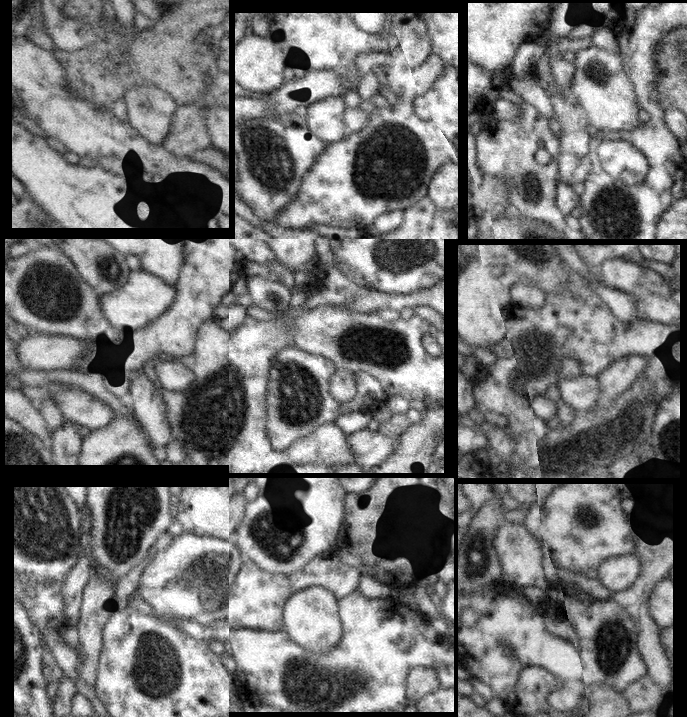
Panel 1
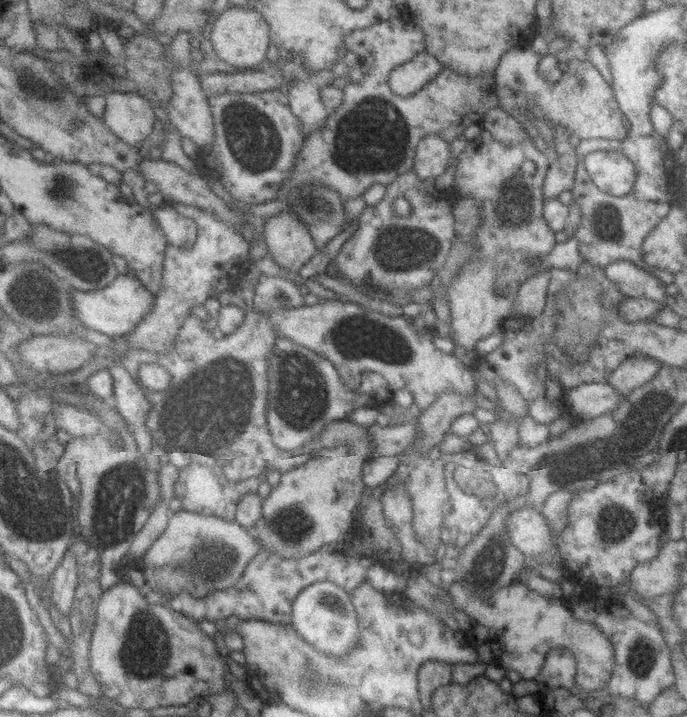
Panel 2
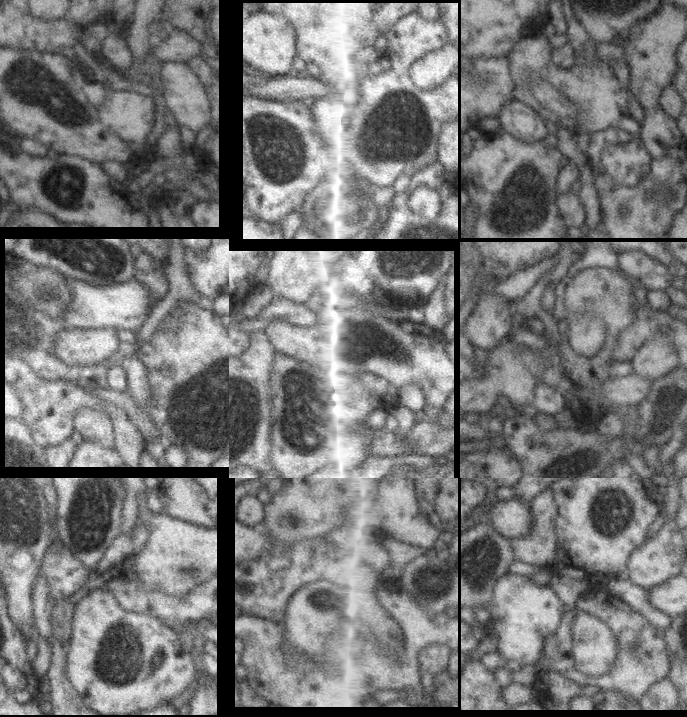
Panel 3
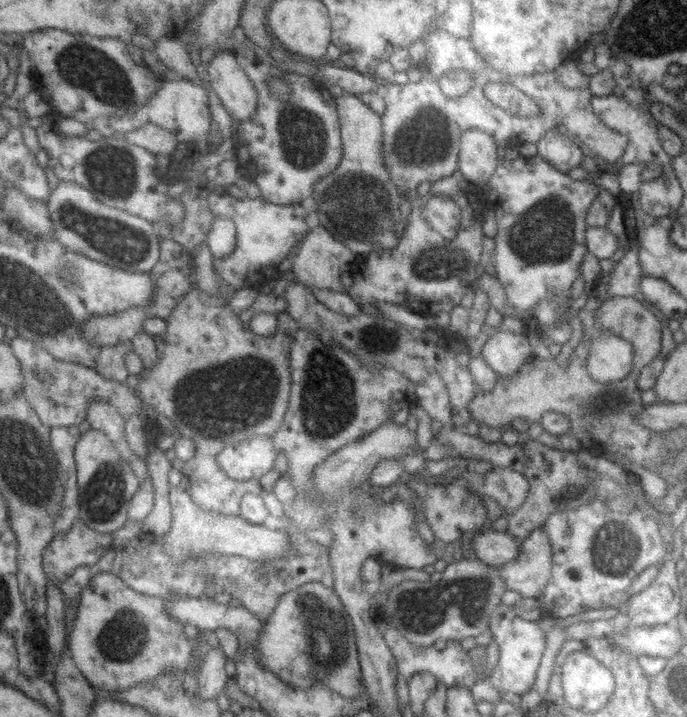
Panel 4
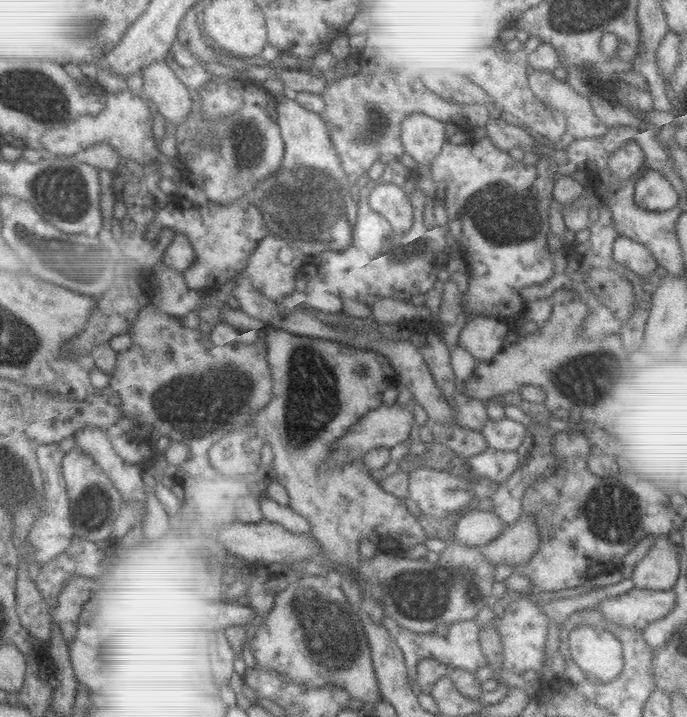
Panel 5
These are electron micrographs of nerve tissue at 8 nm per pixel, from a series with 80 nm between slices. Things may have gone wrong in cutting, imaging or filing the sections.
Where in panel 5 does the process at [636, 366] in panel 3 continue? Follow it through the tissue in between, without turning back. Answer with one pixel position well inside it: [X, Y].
[670, 317]

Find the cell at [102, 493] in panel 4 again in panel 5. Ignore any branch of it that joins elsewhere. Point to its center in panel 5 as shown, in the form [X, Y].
[94, 502]

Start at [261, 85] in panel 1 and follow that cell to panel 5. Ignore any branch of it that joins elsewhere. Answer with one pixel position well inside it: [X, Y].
[234, 22]

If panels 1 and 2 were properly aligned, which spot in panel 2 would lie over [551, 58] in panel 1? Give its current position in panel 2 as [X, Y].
[536, 68]

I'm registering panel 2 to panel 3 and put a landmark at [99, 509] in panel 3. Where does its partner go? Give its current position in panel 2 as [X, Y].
[121, 503]

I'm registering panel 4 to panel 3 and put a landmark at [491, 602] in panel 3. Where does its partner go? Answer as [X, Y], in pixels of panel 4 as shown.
[483, 630]

